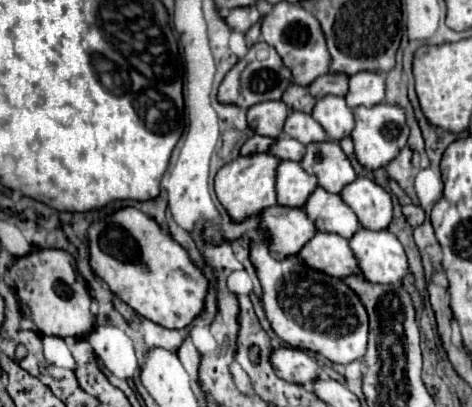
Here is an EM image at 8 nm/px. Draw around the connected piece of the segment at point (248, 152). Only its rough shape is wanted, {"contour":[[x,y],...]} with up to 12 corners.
{"contour":[[258,134],[242,144],[240,154],[252,156],[266,152],[274,142]]}

